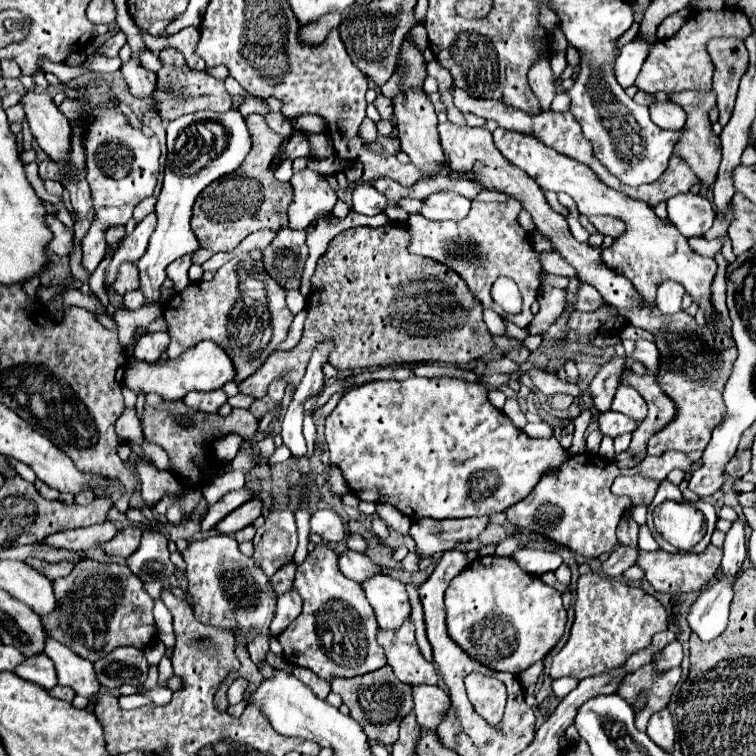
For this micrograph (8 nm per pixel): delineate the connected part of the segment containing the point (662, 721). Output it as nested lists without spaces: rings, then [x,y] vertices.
[[[661,710],[651,716],[647,726],[647,736],[665,752],[671,752],[675,744],[675,726],[671,720],[671,714],[667,710]]]

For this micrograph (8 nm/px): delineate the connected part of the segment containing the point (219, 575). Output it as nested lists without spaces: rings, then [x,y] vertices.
[[[217,534],[205,540],[191,542],[189,548],[181,554],[187,564],[187,578],[189,578],[189,594],[193,596],[193,610],[197,620],[223,626],[229,630],[241,628],[245,638],[251,634],[269,634],[269,624],[275,614],[273,588],[269,588],[269,578],[255,566],[253,560],[243,556],[237,550],[235,538],[227,534]]]

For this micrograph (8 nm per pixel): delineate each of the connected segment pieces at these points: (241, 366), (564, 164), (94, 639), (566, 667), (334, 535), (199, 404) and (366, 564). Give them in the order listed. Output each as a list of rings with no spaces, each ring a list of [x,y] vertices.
[[[253,250],[249,254],[231,258],[227,264],[223,264],[221,270],[215,272],[211,282],[189,284],[185,292],[175,294],[173,300],[167,302],[163,316],[169,324],[169,336],[171,336],[171,344],[167,348],[169,358],[177,358],[179,354],[183,354],[187,348],[195,346],[201,340],[211,340],[217,346],[225,348],[225,352],[233,360],[235,384],[241,384],[245,378],[249,378],[253,372],[257,372],[265,364],[269,354],[273,354],[277,346],[285,342],[289,326],[293,322],[293,314],[285,304],[285,290],[265,272],[261,250]]]
[[[497,128],[493,132],[493,140],[499,152],[509,162],[525,170],[541,188],[551,192],[567,192],[577,202],[579,214],[611,214],[625,220],[627,232],[615,238],[611,248],[601,250],[601,260],[607,268],[619,272],[633,284],[645,306],[655,308],[655,292],[659,284],[665,280],[675,280],[687,290],[693,302],[697,302],[697,306],[705,310],[707,322],[715,320],[715,310],[711,304],[711,284],[717,272],[717,262],[713,258],[703,258],[695,254],[687,246],[687,238],[683,238],[677,232],[677,228],[673,228],[673,224],[663,224],[663,220],[655,216],[653,208],[605,186],[589,166],[555,152],[533,134],[521,134],[521,132]]]
[[[81,560],[69,576],[53,582],[53,590],[59,608],[53,616],[45,616],[45,632],[91,662],[97,662],[119,646],[145,648],[157,636],[151,612],[153,598],[127,566]]]
[[[595,572],[579,576],[575,620],[567,644],[555,654],[551,664],[551,678],[587,678],[597,674],[611,674],[619,670],[629,656],[647,648],[657,632],[667,630],[669,614],[663,604],[641,588],[629,586],[615,578],[601,578]]]
[[[317,510],[317,512],[313,512],[309,526],[311,526],[311,534],[319,534],[325,542],[341,540],[343,530],[345,530],[343,520],[333,510]]]
[[[217,390],[217,392],[189,392],[189,396],[185,396],[183,402],[185,402],[185,406],[189,406],[193,410],[213,414],[227,402],[227,396],[225,396],[223,390]]]
[[[345,550],[343,554],[339,554],[337,566],[347,578],[355,582],[365,580],[365,576],[373,576],[373,572],[379,572],[377,564],[373,564],[365,554],[355,550]]]

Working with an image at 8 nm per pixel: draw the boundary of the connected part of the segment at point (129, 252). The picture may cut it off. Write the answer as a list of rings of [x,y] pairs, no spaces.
[[[155,212],[149,214],[149,216],[145,216],[145,218],[135,226],[135,230],[133,230],[133,232],[127,236],[127,240],[121,244],[121,248],[113,254],[113,260],[111,260],[109,270],[107,270],[107,286],[113,284],[113,280],[115,280],[115,276],[117,276],[117,268],[119,268],[121,262],[125,262],[125,260],[137,262],[137,260],[145,254],[147,244],[149,244],[149,238],[151,238],[155,226],[157,226],[157,216],[155,216]]]

